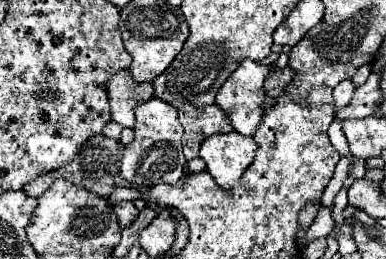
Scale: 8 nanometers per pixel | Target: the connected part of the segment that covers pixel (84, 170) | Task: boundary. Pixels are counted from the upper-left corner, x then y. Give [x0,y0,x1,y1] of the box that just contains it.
[24,135,120,197]

